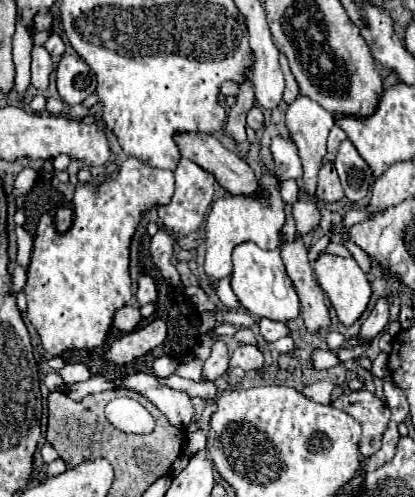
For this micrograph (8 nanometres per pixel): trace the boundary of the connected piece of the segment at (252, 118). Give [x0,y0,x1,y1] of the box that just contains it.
[246,107,264,131]

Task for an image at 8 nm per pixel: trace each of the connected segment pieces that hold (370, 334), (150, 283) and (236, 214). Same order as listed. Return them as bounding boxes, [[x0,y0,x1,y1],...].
[[359,298,389,344],[137,276,157,306],[205,170,285,282]]

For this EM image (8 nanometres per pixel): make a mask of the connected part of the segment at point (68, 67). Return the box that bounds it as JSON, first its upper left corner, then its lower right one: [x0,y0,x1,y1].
[55,52,97,106]

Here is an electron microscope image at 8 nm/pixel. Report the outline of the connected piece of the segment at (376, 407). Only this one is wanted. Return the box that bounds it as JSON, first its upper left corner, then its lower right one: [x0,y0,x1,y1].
[335,390,391,458]

